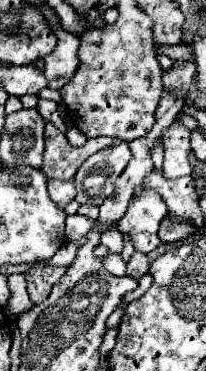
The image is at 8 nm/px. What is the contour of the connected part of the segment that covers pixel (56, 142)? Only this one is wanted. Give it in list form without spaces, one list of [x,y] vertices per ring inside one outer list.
[[[50,121],[46,123],[44,139],[46,139],[46,149],[44,149],[42,173],[48,179],[64,179],[64,181],[74,177],[74,173],[80,169],[86,157],[90,157],[98,149],[118,143],[118,139],[112,139],[112,137],[94,137],[94,139],[88,139],[82,147],[72,147],[66,141],[64,133],[60,133],[56,125],[52,125]]]

